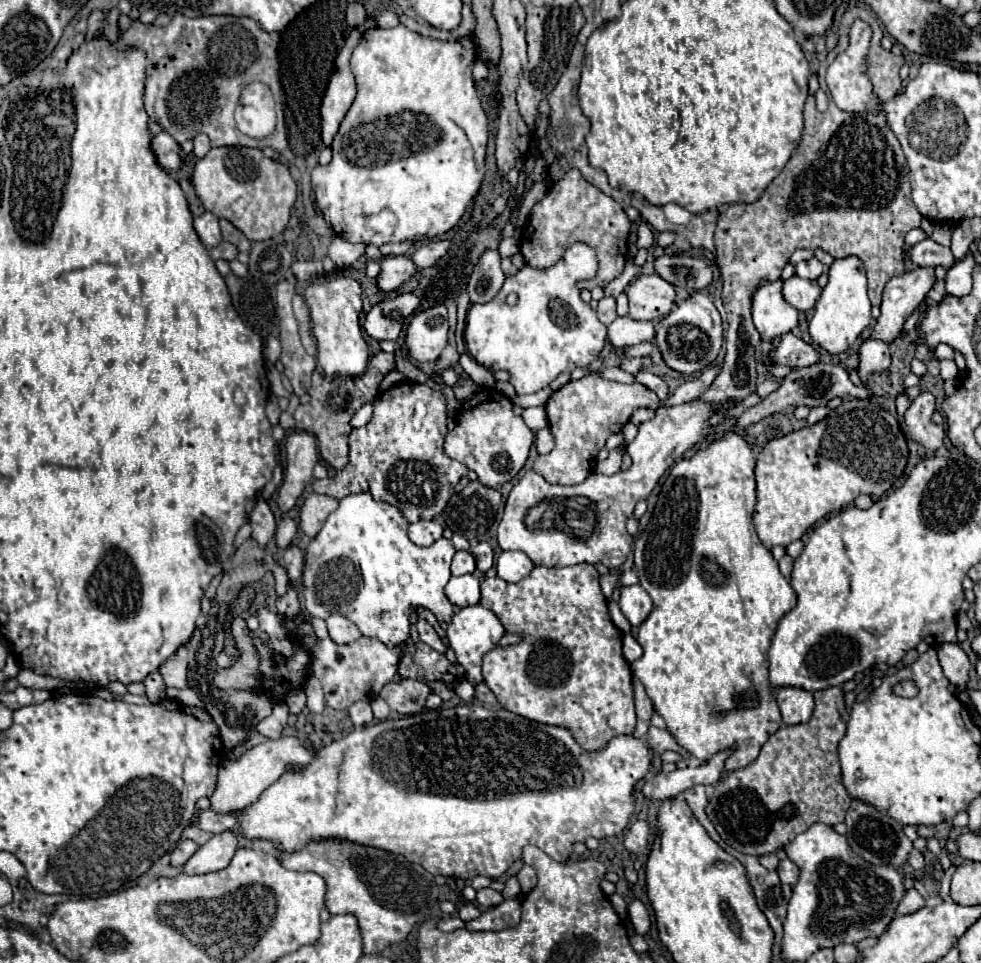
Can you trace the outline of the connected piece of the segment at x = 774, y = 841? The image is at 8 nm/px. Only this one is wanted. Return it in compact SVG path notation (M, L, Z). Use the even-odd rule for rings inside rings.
M841 686L817 690L813 696L815 696L815 712L809 722L797 724L797 726L781 726L765 742L757 760L743 768L729 772L725 778L721 778L713 790L713 796L709 798L709 804L705 808L709 820L715 824L719 836L729 846L733 846L737 852L751 854L751 856L763 856L763 854L775 852L777 848L783 848L797 834L805 832L815 822L833 826L833 824L845 820L845 812L853 798L847 794L847 790L841 782L837 746L839 746L839 740L845 736L849 712L845 708Z

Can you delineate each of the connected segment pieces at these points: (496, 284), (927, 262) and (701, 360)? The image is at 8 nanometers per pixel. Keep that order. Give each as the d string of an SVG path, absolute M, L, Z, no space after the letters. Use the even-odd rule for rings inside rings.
M485 250L469 276L467 292L473 304L485 304L501 290L505 274L501 270L499 250Z
M925 238L923 242L913 246L911 262L915 262L917 266L943 266L945 270L949 270L955 264L955 258L947 246L941 246L931 238Z
M705 292L691 294L685 302L677 304L667 316L655 320L655 344L661 350L663 362L685 376L703 372L717 360L717 354L723 344L723 326L721 316L711 298Z

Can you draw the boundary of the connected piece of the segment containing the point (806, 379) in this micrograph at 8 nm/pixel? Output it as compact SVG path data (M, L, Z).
M817 362L813 366L807 366L807 368L793 368L779 384L779 388L775 392L771 392L765 400L761 400L757 406L745 410L739 418L735 418L735 426L739 428L747 428L749 424L755 424L775 412L781 412L781 414L791 414L797 406L825 406L831 398L835 396L855 396L855 398L869 398L869 392L865 386L855 386L851 380L849 380L849 374L845 368L841 368L839 364L827 364L827 362Z

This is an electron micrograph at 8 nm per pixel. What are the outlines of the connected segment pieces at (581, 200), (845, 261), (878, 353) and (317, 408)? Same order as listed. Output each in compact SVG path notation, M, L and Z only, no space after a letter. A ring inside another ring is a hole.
M569 170L549 190L549 194L533 206L529 224L525 226L525 232L521 236L521 254L529 266L549 268L557 260L561 260L561 256L571 244L585 242L597 252L599 272L593 280L581 282L579 288L587 288L587 290L589 286L603 288L623 272L627 260L625 252L627 252L629 228L631 228L631 220L627 218L621 204L617 204L611 196L603 194L599 188L587 182L579 170Z
M857 256L833 260L833 264L829 266L829 282L817 300L815 314L809 322L811 338L827 352L841 354L859 338L859 334L871 324L871 320L871 302L867 298L867 278L863 262Z
M863 340L859 348L859 374L865 378L869 372L883 372L891 364L889 346L881 340Z
M313 372L313 384L309 388L311 402L307 410L297 410L295 420L297 420L297 430L305 430L309 434L315 434L319 442L319 450L323 460L333 468L341 470L349 462L349 420L355 416L355 412L371 402L371 396L377 396L377 386L379 386L379 376L375 372L367 372L359 378L325 378L321 372Z

